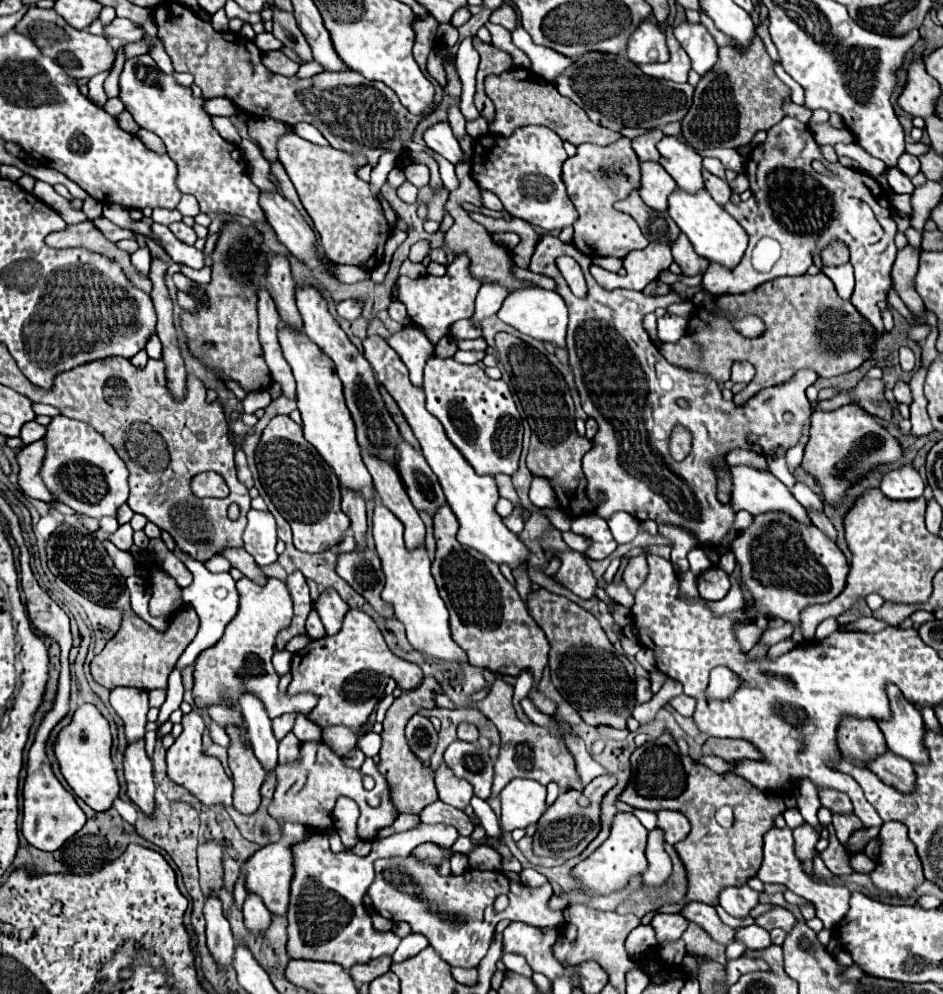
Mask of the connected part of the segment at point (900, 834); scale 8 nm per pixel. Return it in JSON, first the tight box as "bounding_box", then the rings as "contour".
{"bounding_box":[869,821,925,899],"contour":[[[899,821],[883,823],[881,831],[879,831],[879,841],[881,841],[881,847],[879,847],[879,855],[875,859],[877,867],[869,873],[871,883],[877,889],[889,891],[901,899],[911,897],[911,893],[925,881],[925,877],[923,877],[923,869],[921,869],[921,861],[917,857],[915,845],[907,837],[907,827]]]}

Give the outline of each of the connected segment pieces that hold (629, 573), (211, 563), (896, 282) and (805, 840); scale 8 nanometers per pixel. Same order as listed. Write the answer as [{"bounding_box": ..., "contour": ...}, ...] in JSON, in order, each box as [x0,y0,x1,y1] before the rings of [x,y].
[{"bounding_box":[623,555,649,593],"contour":[[[637,555],[637,557],[631,557],[629,559],[629,565],[625,567],[625,571],[623,571],[623,581],[625,581],[625,585],[627,585],[627,589],[631,591],[631,593],[635,593],[641,585],[643,585],[643,581],[645,581],[649,572],[649,567],[646,560],[646,555]]]},{"bounding_box":[205,555,231,573],"contour":[[[215,555],[215,557],[211,557],[207,563],[205,563],[211,571],[215,571],[215,573],[221,573],[221,571],[229,571],[229,567],[231,567],[231,563],[225,559],[225,557],[221,557],[221,555]]]},{"bounding_box":[893,245,925,317],"contour":[[[909,245],[897,253],[897,259],[893,263],[893,287],[897,295],[903,299],[903,303],[909,307],[913,317],[923,317],[925,307],[919,299],[919,293],[915,291],[915,275],[917,275],[917,263],[919,263],[919,251],[911,249]]]},{"bounding_box":[793,825,819,861],"contour":[[[801,825],[797,829],[793,829],[793,837],[795,837],[795,855],[799,861],[809,861],[813,859],[815,853],[815,845],[819,841],[817,831],[811,825]]]}]

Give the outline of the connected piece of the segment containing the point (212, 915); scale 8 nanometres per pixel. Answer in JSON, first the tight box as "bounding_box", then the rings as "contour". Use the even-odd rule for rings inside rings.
{"bounding_box":[203,897,235,967],"contour":[[[209,897],[203,913],[207,919],[207,947],[215,963],[219,967],[231,967],[231,959],[235,955],[235,937],[229,921],[223,917],[221,901],[217,897]]]}

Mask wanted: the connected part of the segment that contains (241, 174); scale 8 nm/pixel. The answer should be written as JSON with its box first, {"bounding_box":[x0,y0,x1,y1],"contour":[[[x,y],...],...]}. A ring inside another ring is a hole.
{"bounding_box":[119,53,267,223],"contour":[[[149,53],[125,61],[119,87],[119,99],[133,119],[143,129],[149,129],[163,139],[169,157],[179,167],[177,187],[181,193],[197,197],[203,213],[231,213],[249,217],[255,223],[267,223],[267,217],[259,207],[261,189],[249,179],[239,147],[225,141],[211,125],[209,115],[203,111],[203,97],[193,99],[191,89],[177,85],[171,75],[159,71]]]}

